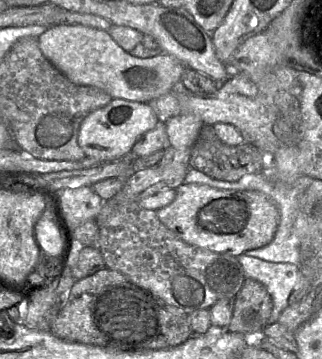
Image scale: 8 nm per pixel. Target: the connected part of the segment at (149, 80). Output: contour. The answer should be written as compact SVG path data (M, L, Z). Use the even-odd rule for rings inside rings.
M54 25L37 38L43 56L68 80L81 86L91 86L103 90L112 99L125 99L148 103L172 91L188 69L175 57L162 53L150 58L137 58L123 50L108 31L83 25Z

